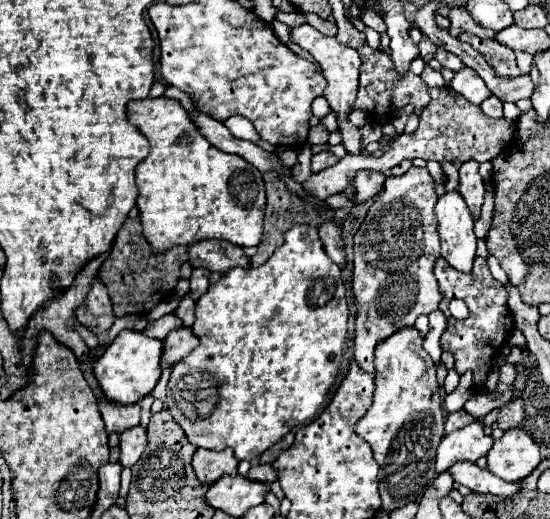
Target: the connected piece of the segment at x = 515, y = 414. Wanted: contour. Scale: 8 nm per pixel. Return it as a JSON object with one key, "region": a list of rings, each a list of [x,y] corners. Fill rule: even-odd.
{"region":[[[512,398],[500,408],[500,418],[498,418],[498,428],[500,430],[510,430],[518,428],[524,420],[524,402],[522,398]]]}

